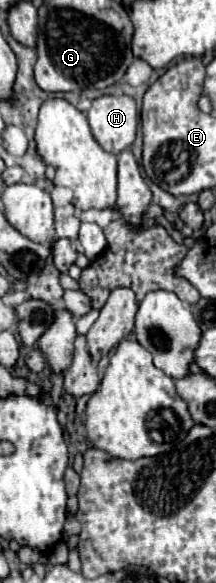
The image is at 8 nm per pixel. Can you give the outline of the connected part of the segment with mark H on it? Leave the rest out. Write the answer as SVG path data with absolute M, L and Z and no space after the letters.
M101 95L93 99L87 119L95 141L113 155L121 153L135 141L137 105L133 97Z

